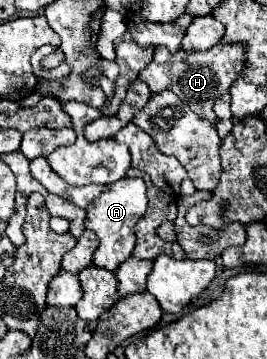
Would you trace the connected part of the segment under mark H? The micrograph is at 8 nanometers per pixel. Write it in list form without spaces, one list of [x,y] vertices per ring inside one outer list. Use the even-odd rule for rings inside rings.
[[[219,42],[217,46],[209,48],[209,50],[193,50],[193,52],[185,52],[185,50],[177,50],[175,54],[171,54],[167,48],[157,46],[153,60],[149,62],[147,68],[141,70],[139,78],[143,82],[149,84],[151,92],[161,92],[161,90],[171,90],[175,92],[185,104],[189,104],[189,108],[195,114],[201,114],[201,118],[209,118],[211,122],[217,122],[215,114],[213,114],[213,102],[229,90],[229,86],[235,82],[235,78],[239,78],[241,70],[243,70],[243,62],[241,60],[241,50],[243,46],[229,46]]]

